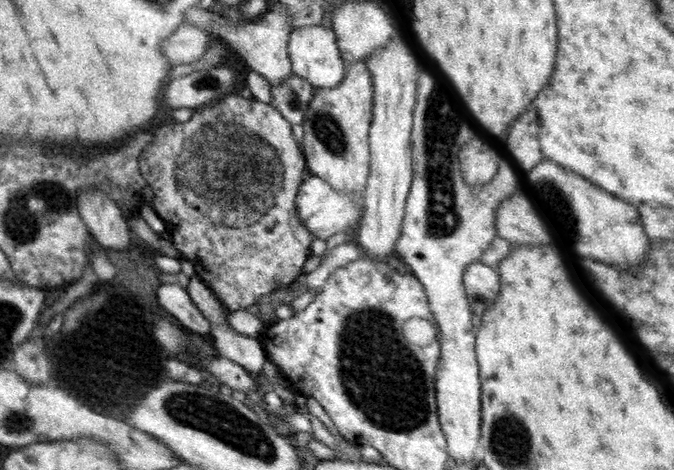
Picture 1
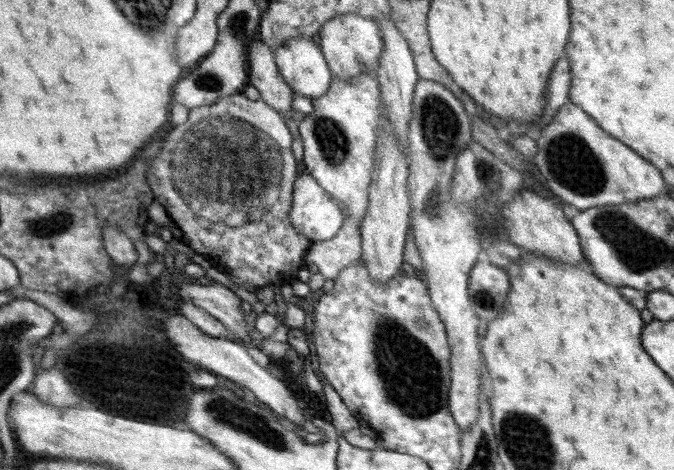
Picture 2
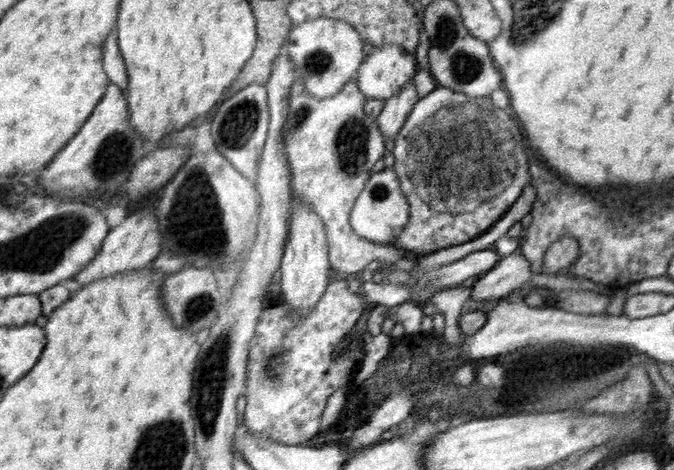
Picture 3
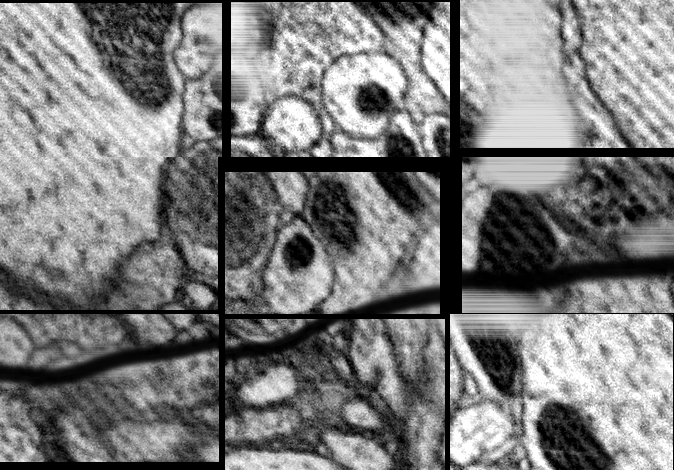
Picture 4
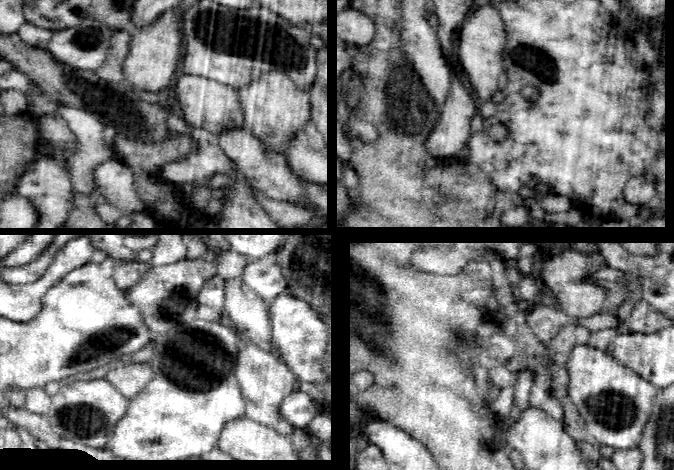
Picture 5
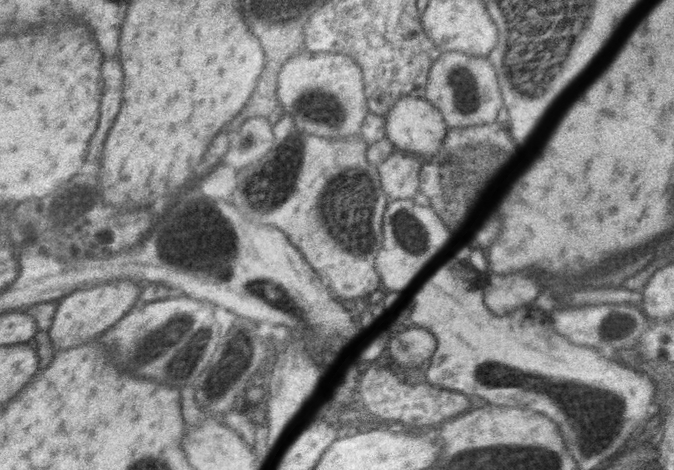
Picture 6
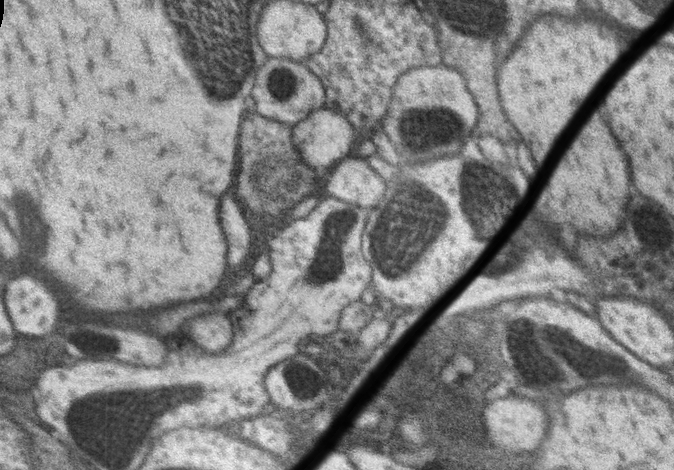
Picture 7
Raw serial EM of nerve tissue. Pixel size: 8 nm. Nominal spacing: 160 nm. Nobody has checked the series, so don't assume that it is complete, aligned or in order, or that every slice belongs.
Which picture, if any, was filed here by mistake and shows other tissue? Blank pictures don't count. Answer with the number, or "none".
5

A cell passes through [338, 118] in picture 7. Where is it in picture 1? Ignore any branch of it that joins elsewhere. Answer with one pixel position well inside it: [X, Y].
[313, 58]

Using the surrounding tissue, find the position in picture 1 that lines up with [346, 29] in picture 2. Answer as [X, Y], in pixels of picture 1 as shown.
[360, 31]

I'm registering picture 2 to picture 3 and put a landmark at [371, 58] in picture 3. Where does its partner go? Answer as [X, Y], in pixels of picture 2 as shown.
[311, 67]

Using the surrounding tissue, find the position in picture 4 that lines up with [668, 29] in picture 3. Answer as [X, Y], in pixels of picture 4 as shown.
[3, 94]

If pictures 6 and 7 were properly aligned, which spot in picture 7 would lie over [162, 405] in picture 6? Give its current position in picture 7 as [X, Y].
[547, 401]

